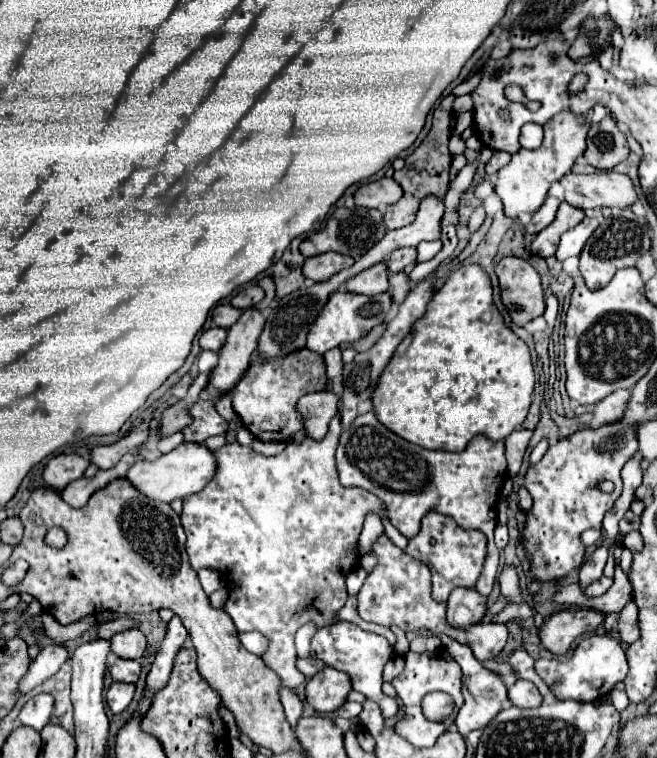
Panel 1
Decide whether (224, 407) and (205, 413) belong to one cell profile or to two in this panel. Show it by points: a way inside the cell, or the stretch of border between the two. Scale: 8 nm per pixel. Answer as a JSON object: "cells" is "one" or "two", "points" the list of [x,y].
{"cells":"two","points":[[214,405],[214,408],[217,409],[217,412],[229,424]]}

